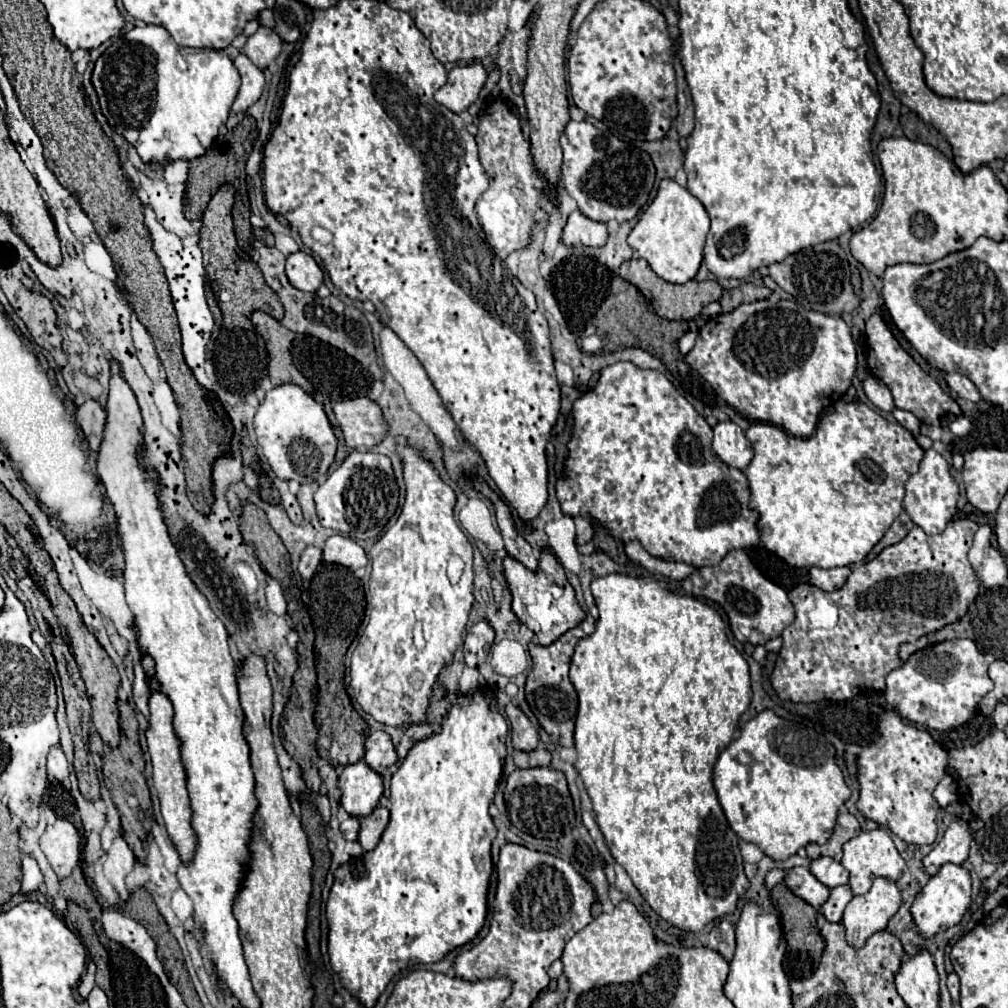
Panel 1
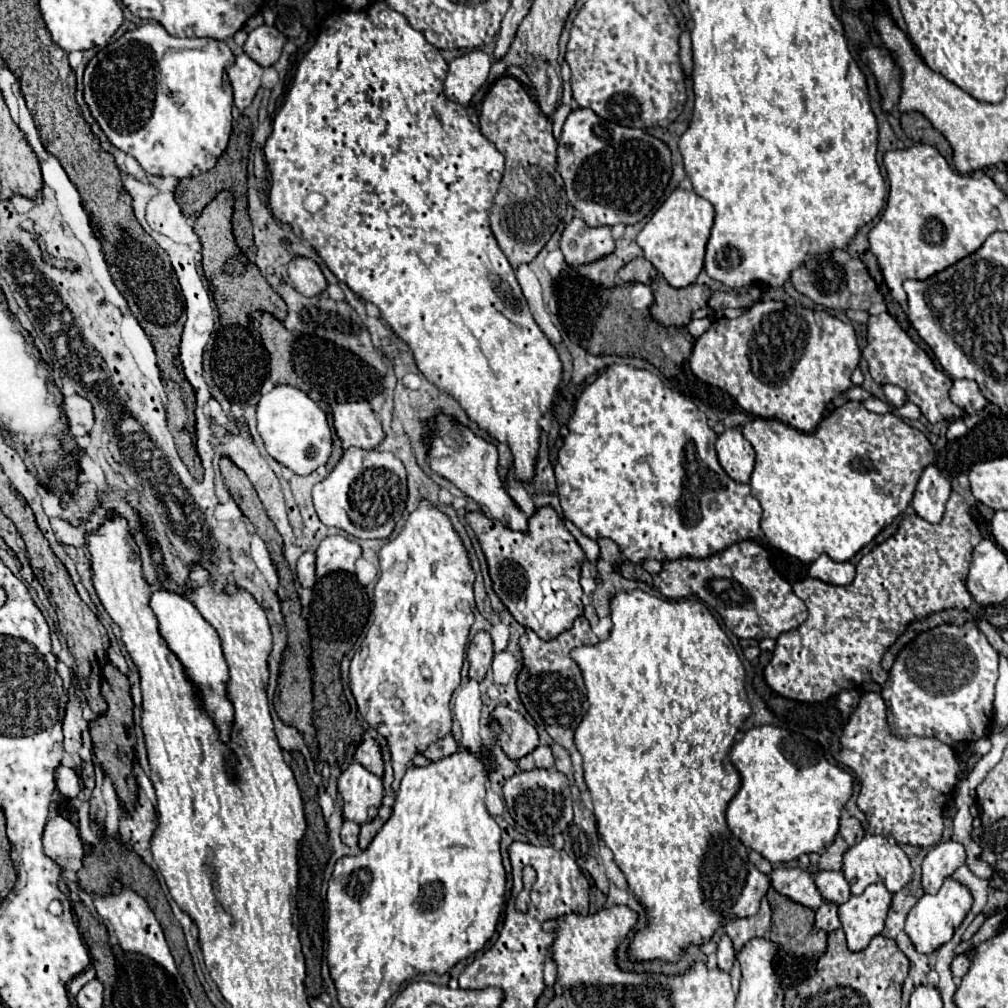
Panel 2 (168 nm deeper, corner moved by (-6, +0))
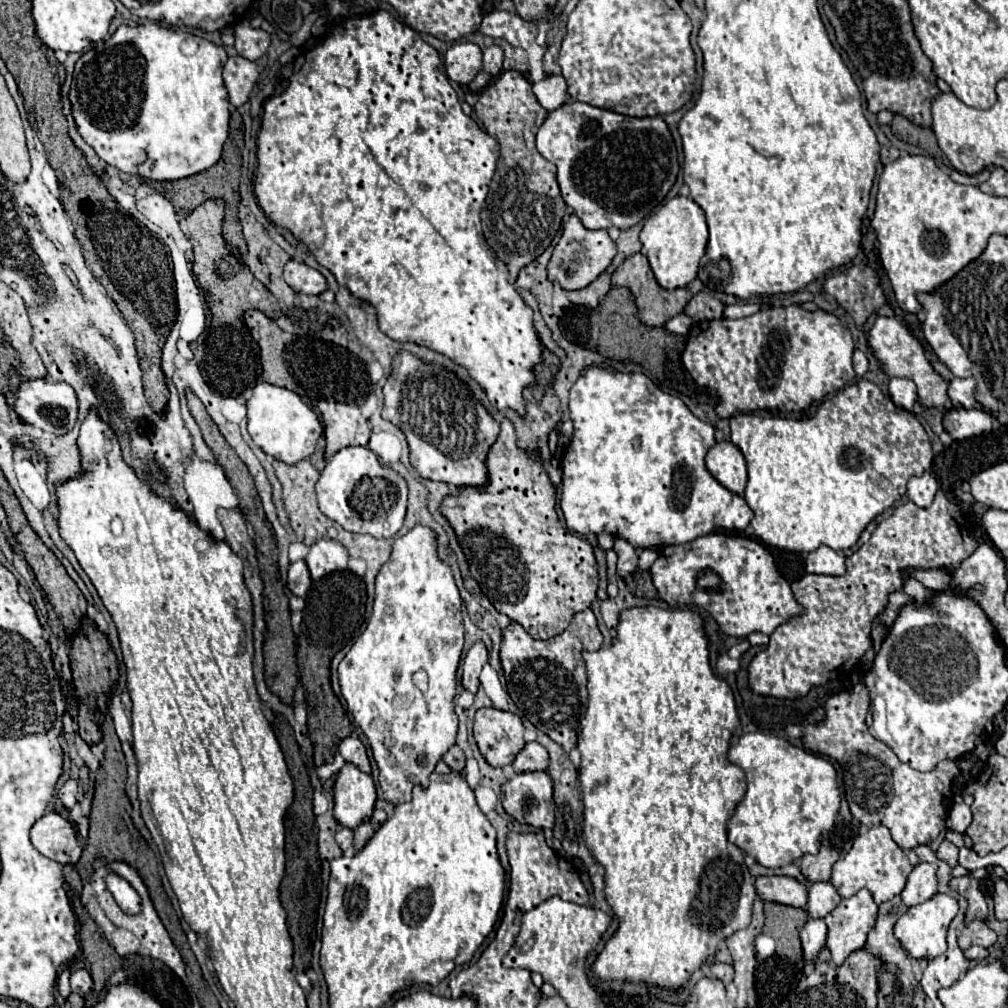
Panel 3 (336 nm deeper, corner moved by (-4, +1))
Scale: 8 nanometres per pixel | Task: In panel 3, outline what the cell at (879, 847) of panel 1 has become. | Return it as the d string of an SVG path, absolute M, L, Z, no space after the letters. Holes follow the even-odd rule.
M873 826L869 830L863 830L853 842L851 850L833 864L831 882L841 898L851 898L861 888L867 888L873 894L873 900L881 904L901 894L911 870L913 866L909 864L907 854L893 842L889 830L885 826Z

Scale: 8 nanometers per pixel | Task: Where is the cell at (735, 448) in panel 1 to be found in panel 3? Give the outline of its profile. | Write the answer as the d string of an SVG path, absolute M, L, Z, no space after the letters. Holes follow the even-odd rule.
M727 440L715 444L705 456L705 466L719 484L723 484L733 494L743 496L747 484L747 466L737 446Z

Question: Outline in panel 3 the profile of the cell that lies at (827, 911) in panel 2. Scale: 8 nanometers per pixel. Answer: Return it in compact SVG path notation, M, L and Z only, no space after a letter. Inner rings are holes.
M809 918L809 922L801 930L801 946L803 946L803 958L809 962L817 958L817 954L825 948L827 940L827 926L821 918Z

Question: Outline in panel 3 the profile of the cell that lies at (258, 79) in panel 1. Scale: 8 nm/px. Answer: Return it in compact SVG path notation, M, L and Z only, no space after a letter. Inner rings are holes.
M241 56L227 58L223 66L223 80L229 92L229 102L233 106L241 106L249 100L249 94L257 82L257 66L255 62L249 62Z

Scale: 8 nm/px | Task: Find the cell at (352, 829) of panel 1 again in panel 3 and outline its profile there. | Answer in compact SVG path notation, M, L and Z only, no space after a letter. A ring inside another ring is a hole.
M339 826L337 828L337 834L335 834L335 842L339 844L339 848L343 852L349 850L353 846L353 832L349 828L345 828L345 826Z

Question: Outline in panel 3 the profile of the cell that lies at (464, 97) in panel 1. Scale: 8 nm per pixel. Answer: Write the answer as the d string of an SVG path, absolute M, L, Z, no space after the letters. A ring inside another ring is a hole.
M455 42L445 54L447 76L459 84L469 84L481 70L481 48L473 42Z

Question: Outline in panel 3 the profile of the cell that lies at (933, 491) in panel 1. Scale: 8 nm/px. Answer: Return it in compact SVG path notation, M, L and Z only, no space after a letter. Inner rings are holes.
M925 472L923 476L913 476L907 486L909 486L907 488L909 500L915 502L921 508L927 508L933 502L933 496L935 496L935 492L939 488L937 480L929 472Z

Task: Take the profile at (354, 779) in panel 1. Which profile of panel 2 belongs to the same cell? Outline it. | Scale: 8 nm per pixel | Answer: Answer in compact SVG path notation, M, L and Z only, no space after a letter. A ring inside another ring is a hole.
M351 763L337 781L343 799L343 817L359 825L371 821L383 799L383 783L361 763Z

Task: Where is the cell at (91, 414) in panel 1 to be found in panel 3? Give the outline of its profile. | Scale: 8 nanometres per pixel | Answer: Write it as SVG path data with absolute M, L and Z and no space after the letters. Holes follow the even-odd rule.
M35 378L35 380L23 380L15 390L9 390L5 394L7 406L27 424L41 428L43 432L61 436L69 432L75 422L77 422L77 398L75 392L69 384L65 382L47 382L45 378Z

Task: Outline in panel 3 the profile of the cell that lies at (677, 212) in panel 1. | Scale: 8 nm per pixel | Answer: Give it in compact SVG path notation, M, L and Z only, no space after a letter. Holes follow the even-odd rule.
M675 196L665 206L661 206L657 214L647 218L641 230L643 254L647 256L657 282L667 290L685 288L697 276L699 260L705 254L707 240L709 232L707 232L705 212L693 202L693 198L685 196Z

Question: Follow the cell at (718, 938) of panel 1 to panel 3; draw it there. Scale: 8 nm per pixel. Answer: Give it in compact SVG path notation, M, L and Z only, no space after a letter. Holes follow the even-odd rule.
M715 962L715 964L711 966L711 974L713 974L713 978L721 980L723 984L729 984L729 982L733 980L733 966L729 966L729 964L721 964L721 962Z

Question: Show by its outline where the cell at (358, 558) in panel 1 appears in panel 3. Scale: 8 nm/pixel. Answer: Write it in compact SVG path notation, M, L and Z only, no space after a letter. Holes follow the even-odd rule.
M317 540L305 558L307 568L311 572L313 580L319 580L321 576L333 572L333 570L345 570L347 568L347 550L335 542L335 540Z

